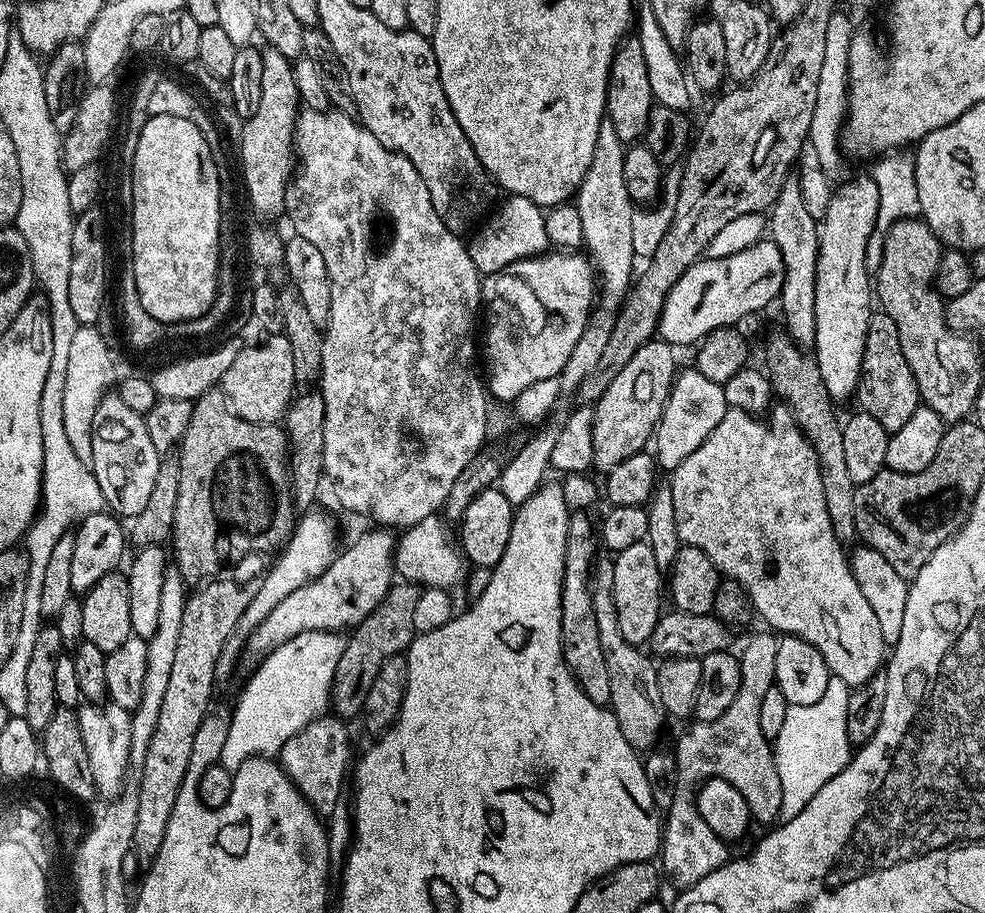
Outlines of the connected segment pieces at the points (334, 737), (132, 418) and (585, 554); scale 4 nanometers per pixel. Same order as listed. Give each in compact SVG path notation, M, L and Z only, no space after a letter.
M332 714L317 716L306 727L298 730L294 738L282 745L278 753L278 763L292 780L292 785L300 791L302 798L315 810L316 815L327 818L334 810L335 803L345 795L344 775L349 775L348 727L345 721Z
M105 394L94 414L92 441L94 454L90 467L104 495L105 505L117 517L136 516L150 499L150 489L154 487L162 459L162 453L154 450L150 443L144 417L134 414L134 410L130 410L118 394Z
M576 510L568 517L566 558L562 570L561 644L564 665L572 672L580 691L590 698L594 706L610 705L610 674L606 671L606 658L602 658L602 644L598 642L598 622L594 622L592 601L592 569L597 555L594 539L594 520L584 510Z

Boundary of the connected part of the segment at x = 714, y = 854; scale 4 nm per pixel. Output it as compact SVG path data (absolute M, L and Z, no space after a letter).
M763 631L754 633L745 642L744 649L738 652L741 685L734 702L731 702L724 714L713 721L692 722L676 740L676 797L662 820L662 847L658 853L659 867L667 883L669 880L676 890L702 882L706 874L718 870L730 859L729 845L706 826L696 809L694 793L704 781L725 779L730 782L752 810L758 810L763 804L776 806L780 803L780 783L774 748L758 726L758 709L762 707L762 697L776 682L774 661L778 658L777 637L771 631Z

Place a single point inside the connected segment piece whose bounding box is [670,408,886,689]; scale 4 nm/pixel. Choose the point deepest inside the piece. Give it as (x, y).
(750, 497)

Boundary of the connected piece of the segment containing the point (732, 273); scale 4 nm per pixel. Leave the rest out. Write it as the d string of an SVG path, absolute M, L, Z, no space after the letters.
M762 238L754 246L746 246L746 250L738 250L738 254L709 255L696 260L694 266L687 268L682 278L674 282L664 299L659 339L673 346L695 345L714 330L739 325L743 316L762 311L771 300L773 303L779 297L783 278L782 254L771 238Z

